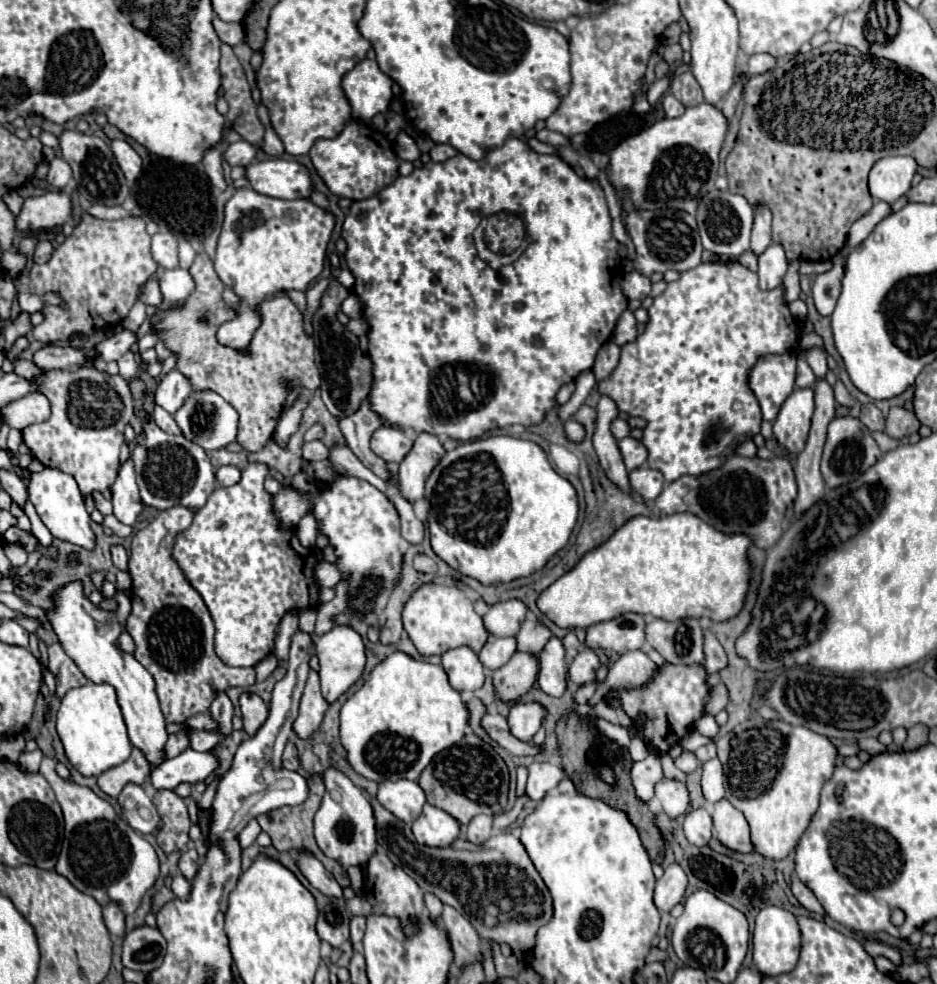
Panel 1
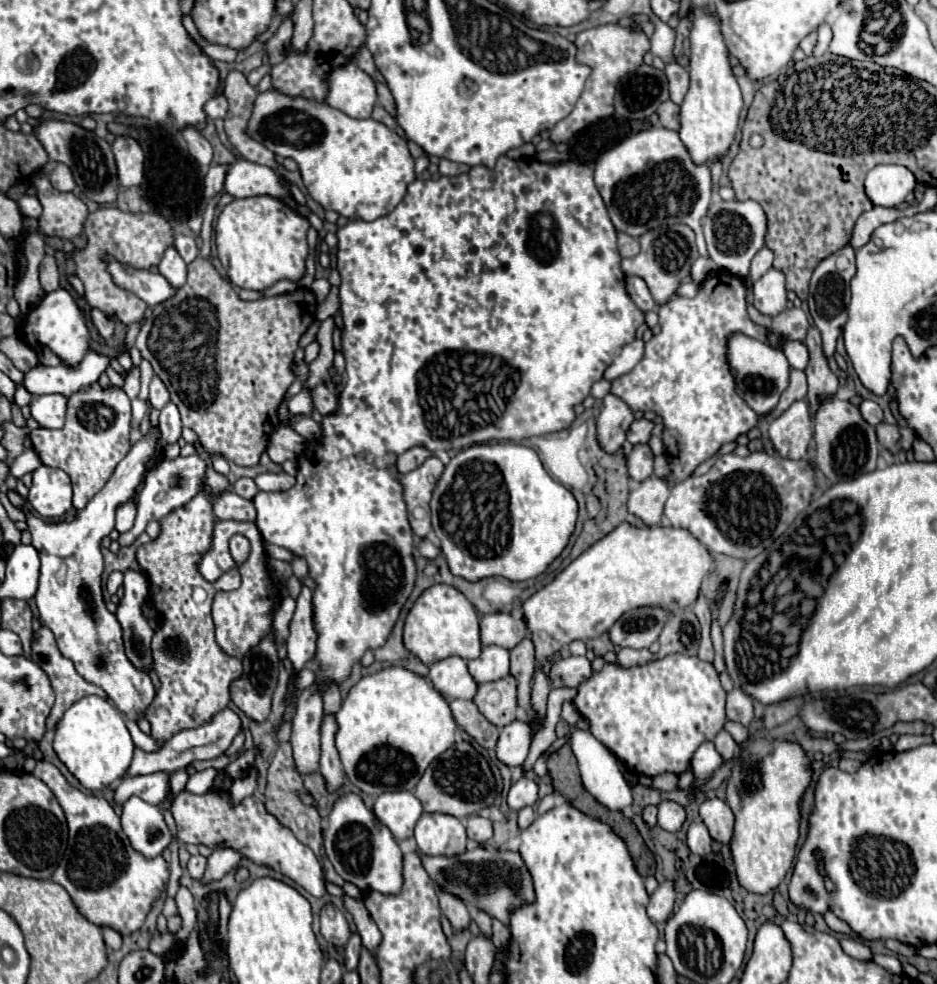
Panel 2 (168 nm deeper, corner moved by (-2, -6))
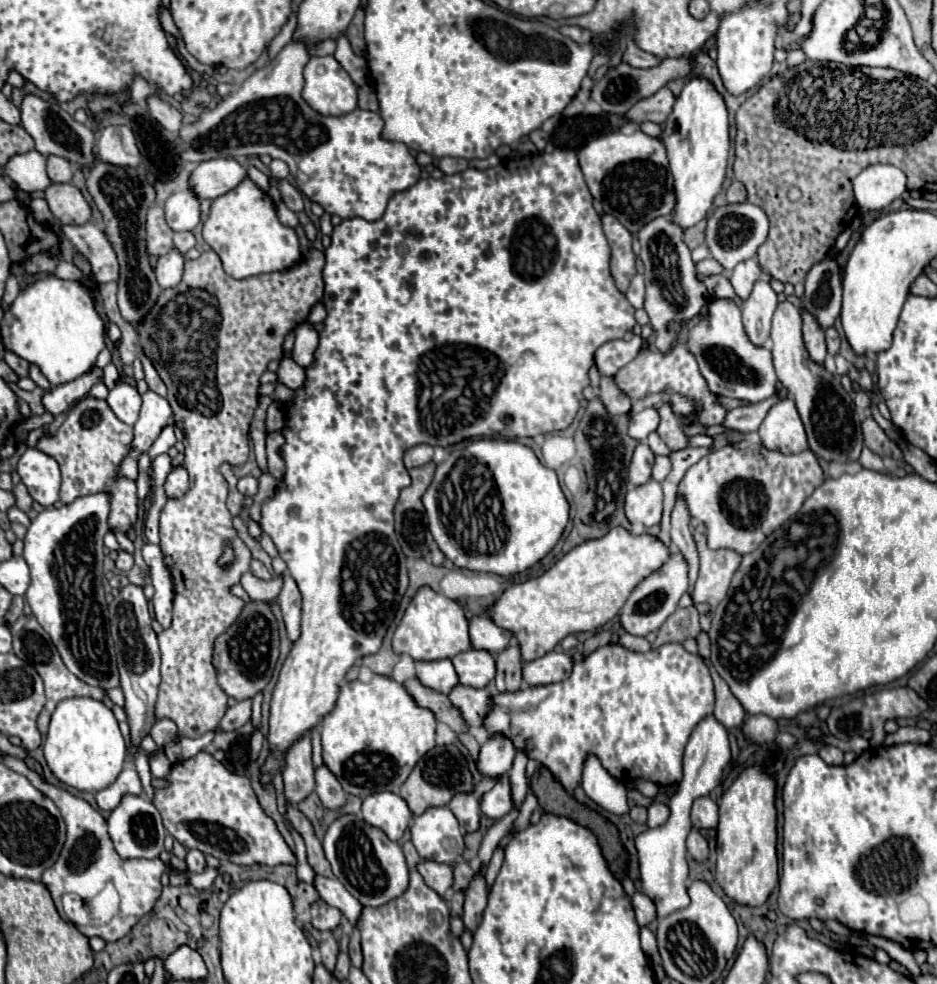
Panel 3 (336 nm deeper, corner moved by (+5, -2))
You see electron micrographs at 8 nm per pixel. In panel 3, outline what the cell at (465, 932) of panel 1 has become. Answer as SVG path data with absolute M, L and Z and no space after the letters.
M420 860L416 870L420 872L420 876L424 878L424 882L438 892L440 896L444 896L444 892L452 886L452 868L448 864L438 864L438 862L428 862L428 860Z

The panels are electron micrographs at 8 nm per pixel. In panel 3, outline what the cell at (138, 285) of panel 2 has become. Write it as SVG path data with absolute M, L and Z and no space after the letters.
M86 222L82 226L60 224L60 230L72 242L72 246L80 254L84 254L90 260L90 264L94 266L92 276L90 276L92 290L98 290L106 282L118 280L116 252L110 246L106 234L94 222Z

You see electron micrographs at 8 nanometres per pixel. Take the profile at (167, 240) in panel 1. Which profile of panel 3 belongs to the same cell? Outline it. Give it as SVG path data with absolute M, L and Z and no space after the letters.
M172 250L172 252L164 254L164 256L160 256L154 272L156 272L158 284L160 284L162 290L178 286L180 280L182 280L182 274L184 274L184 258L182 258L182 254L178 250Z

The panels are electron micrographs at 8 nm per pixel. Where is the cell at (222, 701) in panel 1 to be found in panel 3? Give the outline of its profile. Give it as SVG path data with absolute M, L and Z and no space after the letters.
M240 700L236 706L228 708L222 722L220 722L220 730L236 730L240 726L244 726L252 716L252 700Z

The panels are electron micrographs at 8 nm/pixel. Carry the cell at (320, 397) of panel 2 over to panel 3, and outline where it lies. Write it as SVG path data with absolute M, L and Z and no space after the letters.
M282 356L280 358L280 366L278 366L278 382L282 382L282 384L286 384L288 388L292 388L292 390L296 390L298 386L302 386L304 384L304 380L306 380L306 376L304 376L304 368L302 366L298 366L292 358L288 358L288 356Z

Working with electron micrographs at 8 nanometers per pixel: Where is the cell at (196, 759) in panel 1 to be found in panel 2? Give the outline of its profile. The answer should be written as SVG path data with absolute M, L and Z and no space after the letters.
M147 774L147 776L125 776L115 788L115 802L123 804L129 796L139 796L145 802L159 804L169 794L169 774Z

